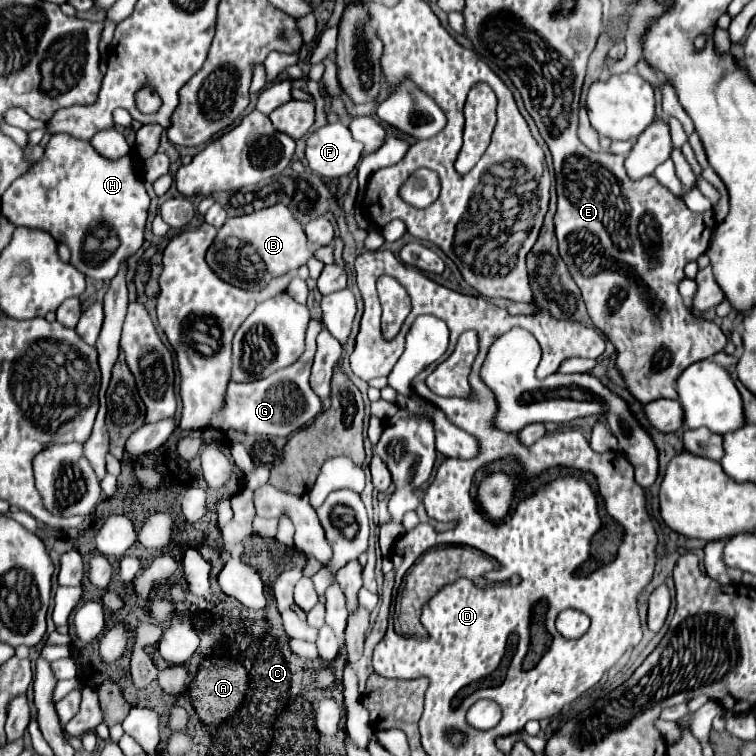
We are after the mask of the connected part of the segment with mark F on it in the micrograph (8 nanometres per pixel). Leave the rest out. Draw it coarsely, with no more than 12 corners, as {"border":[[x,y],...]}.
{"border":[[343,123],[307,139],[305,157],[321,177],[349,175],[363,145]]}

